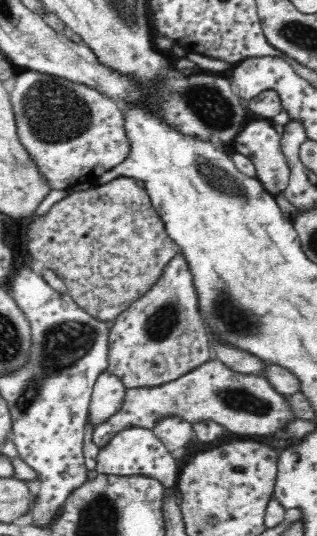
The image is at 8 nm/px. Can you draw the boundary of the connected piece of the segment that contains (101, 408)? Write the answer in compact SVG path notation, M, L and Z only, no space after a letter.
M106 370L99 373L92 388L88 420L93 426L112 415L122 401L125 388L120 380Z

